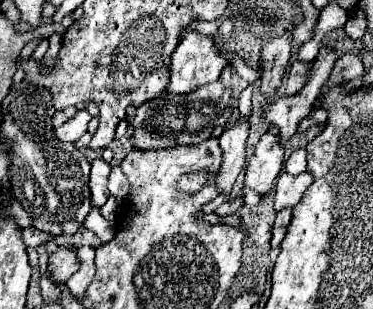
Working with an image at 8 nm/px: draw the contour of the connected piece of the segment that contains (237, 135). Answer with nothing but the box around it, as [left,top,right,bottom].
[216,118,248,192]

